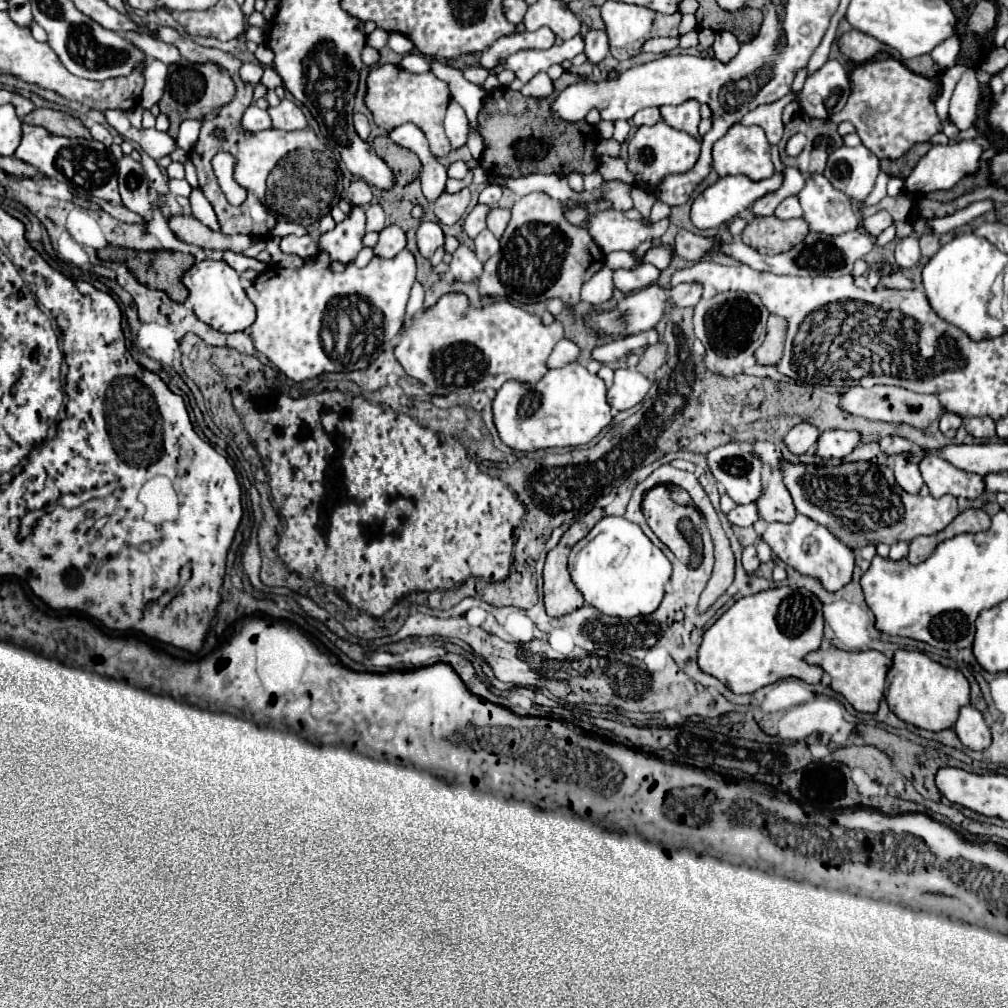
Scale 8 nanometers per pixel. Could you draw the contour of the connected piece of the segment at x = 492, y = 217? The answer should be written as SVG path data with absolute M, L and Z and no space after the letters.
M494 207L488 215L488 229L494 233L496 239L502 237L506 225L510 221L510 209L502 209L502 207Z

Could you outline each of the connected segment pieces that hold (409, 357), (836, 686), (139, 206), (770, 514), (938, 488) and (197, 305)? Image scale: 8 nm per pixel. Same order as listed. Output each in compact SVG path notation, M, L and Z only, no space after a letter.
M462 293L444 295L432 309L418 313L410 327L404 327L400 333L400 343L396 345L396 359L402 363L406 373L422 381L428 393L448 395L458 393L462 399L468 399L474 391L486 387L500 389L508 379L520 379L536 383L546 371L546 359L552 353L554 345L562 339L562 325L554 321L552 325L542 325L540 317L526 313L522 307L512 305L510 301L496 301L486 307L470 307L468 299Z
M824 647L818 651L812 651L804 657L806 663L810 665L820 665L826 675L830 675L830 687L840 693L858 713L876 713L878 703L884 697L886 691L886 673L892 665L892 659L888 659L880 651L840 651L836 647Z
M124 155L118 163L118 191L124 207L142 215L146 221L152 219L152 203L148 195L150 181L142 171L142 165L130 155Z
M778 469L772 471L770 481L768 481L766 489L762 491L760 499L756 501L756 505L758 505L760 515L762 515L768 523L772 523L772 521L792 523L792 521L794 521L796 509L794 509L794 503L792 503L792 497L790 497L788 489L784 487L782 473L780 473Z
M932 453L924 455L918 467L932 497L942 497L950 493L954 497L976 499L978 495L984 493L980 475L966 473L938 455L932 455Z
M204 259L194 263L182 277L182 283L188 289L188 303L192 305L194 315L222 333L238 333L248 329L256 319L256 307L248 299L246 291L240 285L238 273L224 261Z

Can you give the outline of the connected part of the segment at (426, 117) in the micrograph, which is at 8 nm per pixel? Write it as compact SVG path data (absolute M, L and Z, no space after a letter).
M380 65L374 67L368 75L368 93L366 107L372 111L376 125L386 129L388 133L404 123L414 123L420 127L430 143L430 151L436 157L446 157L450 153L450 141L444 133L444 113L450 101L450 91L444 81L440 81L432 71L414 75L404 71L398 65Z

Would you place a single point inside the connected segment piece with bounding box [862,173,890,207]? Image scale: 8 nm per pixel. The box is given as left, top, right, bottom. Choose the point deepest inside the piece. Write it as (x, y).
(878, 193)

